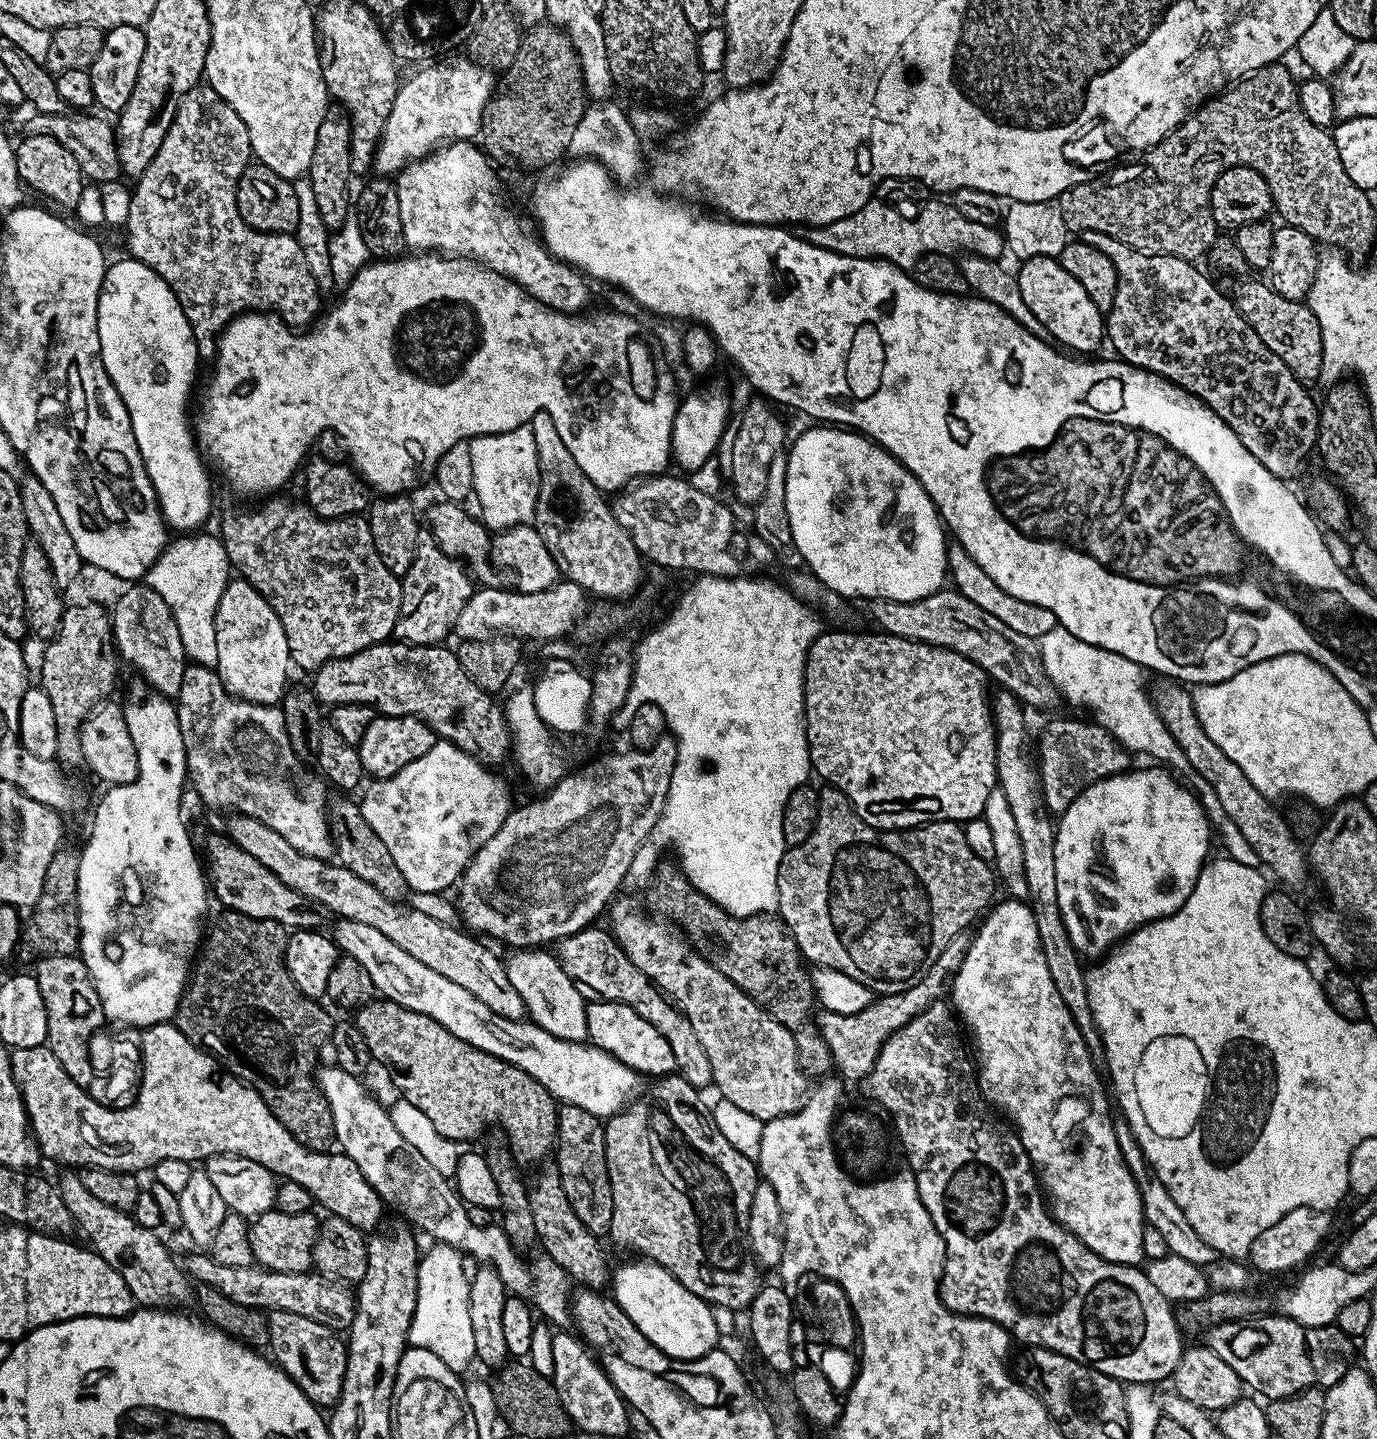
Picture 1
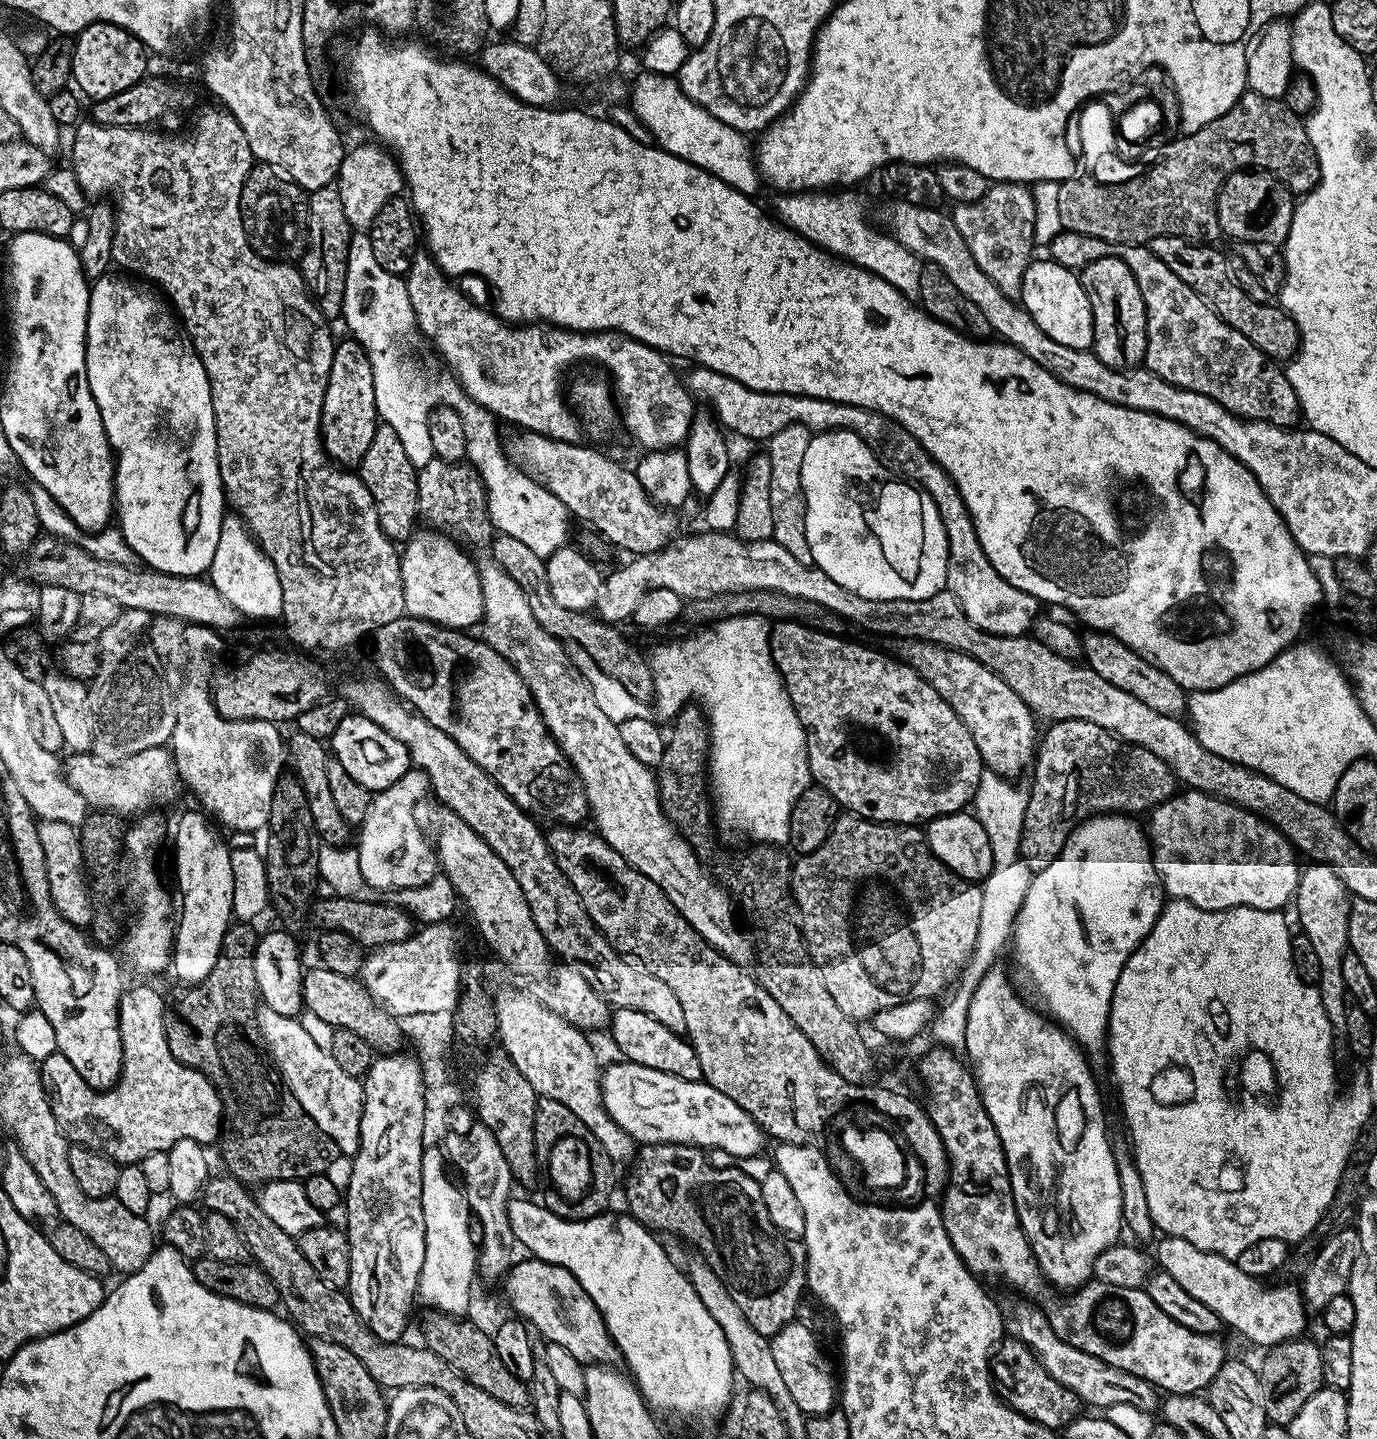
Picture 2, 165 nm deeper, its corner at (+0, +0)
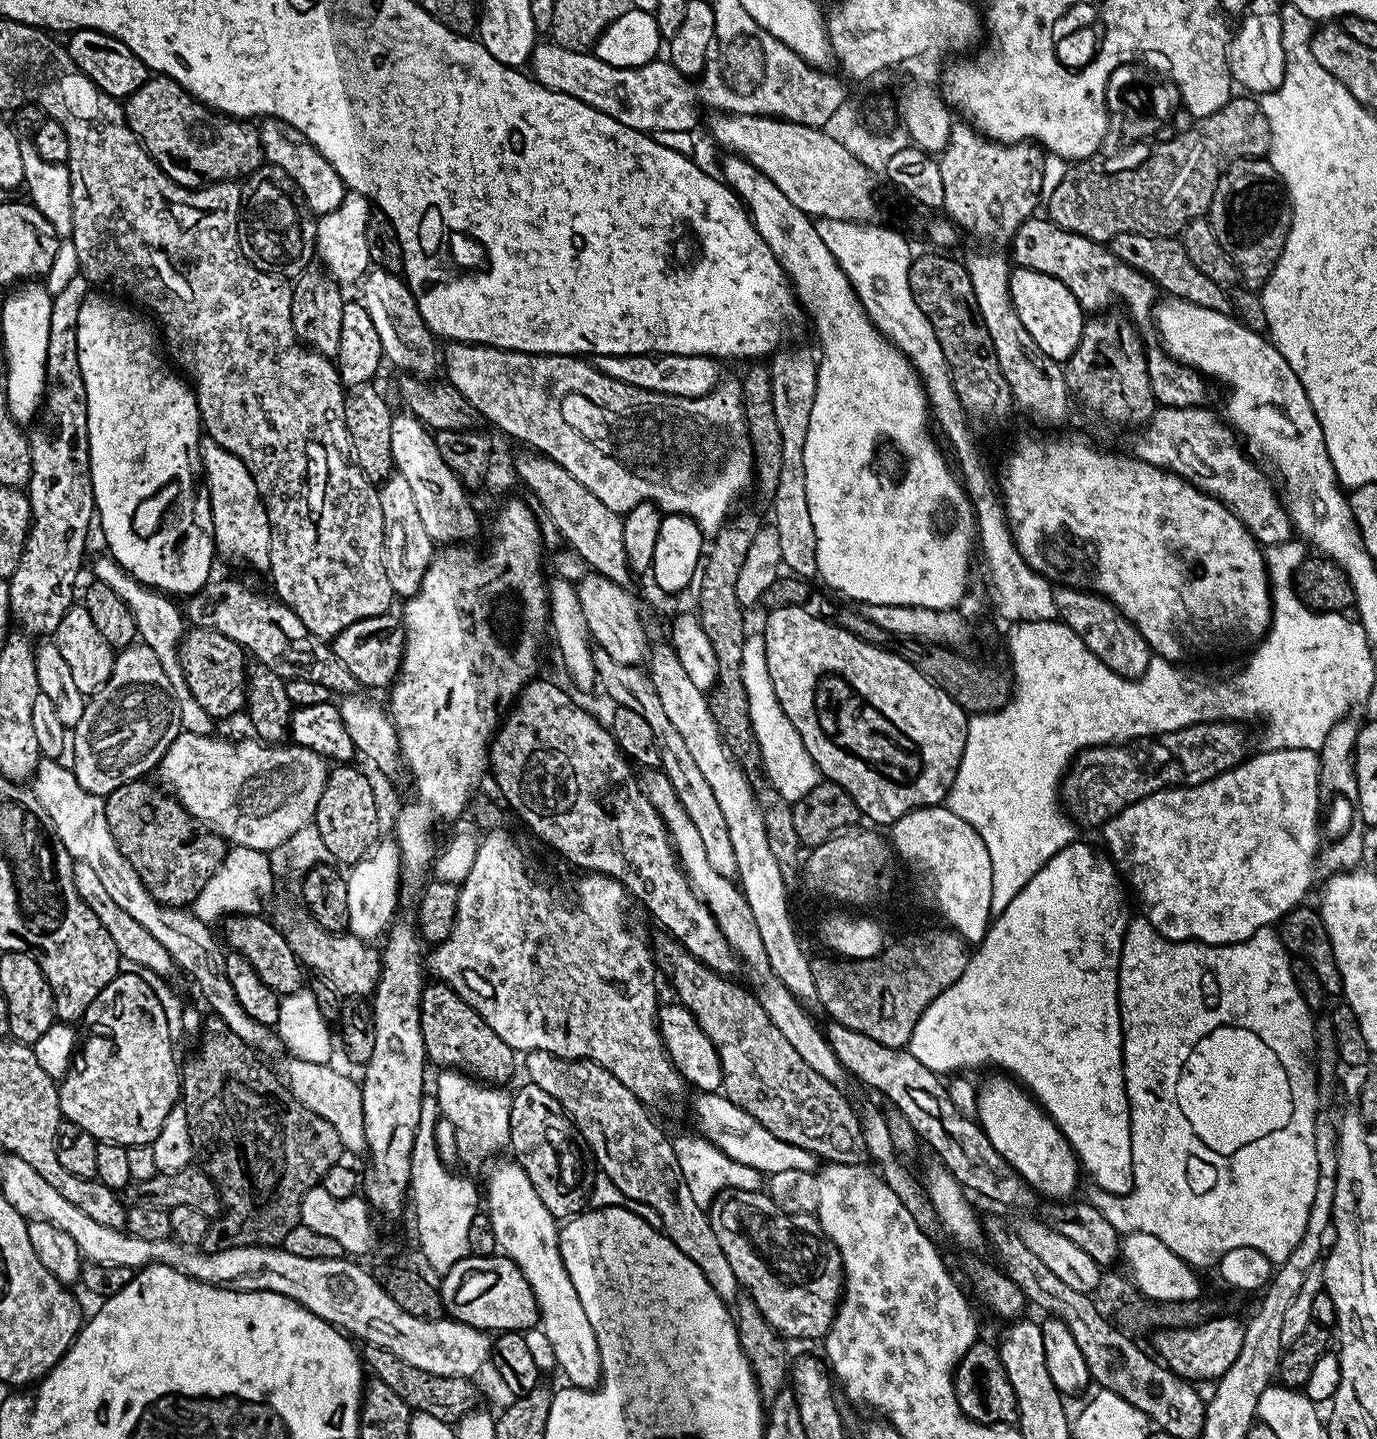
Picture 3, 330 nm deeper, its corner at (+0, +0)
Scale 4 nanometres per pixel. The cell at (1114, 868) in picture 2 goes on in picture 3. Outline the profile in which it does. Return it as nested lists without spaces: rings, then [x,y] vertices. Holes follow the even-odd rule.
[[[1073,842],[1058,850],[1058,854],[1054,854],[1054,858],[1050,858],[1050,862],[1046,862],[1042,870],[1038,870],[1038,874],[1034,874],[1034,878],[1030,878],[1030,882],[1022,886],[1014,902],[1010,902],[1010,906],[1006,906],[1006,910],[1002,910],[1002,914],[989,923],[988,933],[971,953],[962,978],[958,978],[954,986],[938,994],[938,998],[934,998],[934,1002],[926,1006],[906,1047],[914,1054],[914,1058],[918,1058],[918,1062],[922,1062],[922,1066],[937,1074],[960,1074],[963,1073],[960,1072],[963,1068],[988,1068],[993,1064],[996,1067],[993,1069],[1015,1078],[1035,1096],[1048,1117],[1056,1123],[1058,1130],[1062,1130],[1066,1142],[1070,1142],[1070,1146],[1076,1151],[1076,1159],[1080,1161],[1087,1179],[1089,1176],[1095,1187],[1112,1196],[1127,1196],[1132,1191],[1132,1143],[1130,1106],[1124,1085],[1124,1031],[1120,1025],[1120,955],[1130,913],[1124,909],[1124,888],[1120,885],[1121,873],[1117,865],[1107,855],[1099,856],[1090,845],[1080,843]]]

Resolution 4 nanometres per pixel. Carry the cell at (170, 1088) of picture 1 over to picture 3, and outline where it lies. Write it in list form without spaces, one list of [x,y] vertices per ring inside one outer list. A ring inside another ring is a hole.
[[[136,970],[121,971],[98,994],[94,1013],[104,1020],[104,1036],[83,1037],[78,1051],[72,1057],[72,1064],[64,1079],[59,1081],[60,1114],[63,1119],[82,1126],[98,1142],[113,1140],[116,1144],[151,1144],[166,1122],[166,1114],[177,1107],[182,1096],[182,1072],[176,1068],[176,1056],[172,1053],[174,1044],[170,1040],[166,1015],[157,989],[152,989]]]

